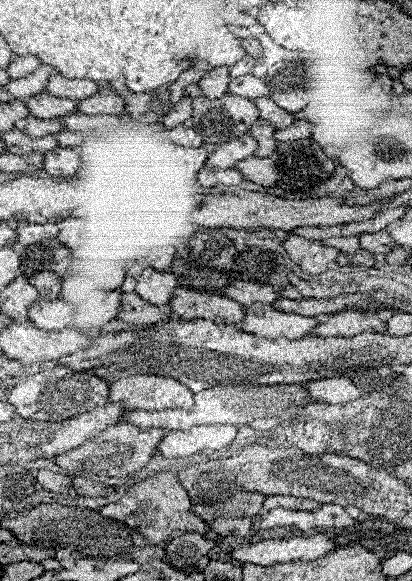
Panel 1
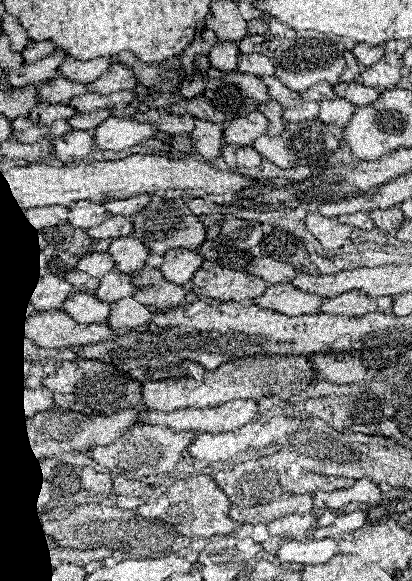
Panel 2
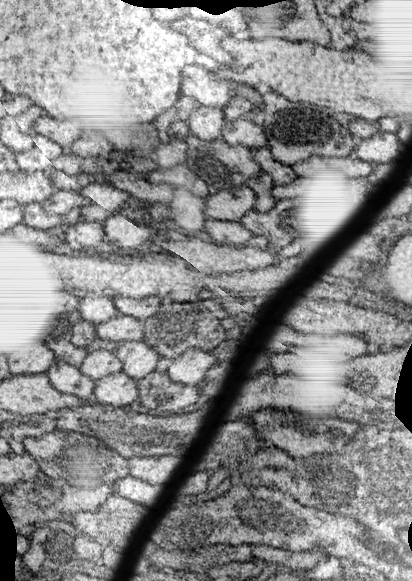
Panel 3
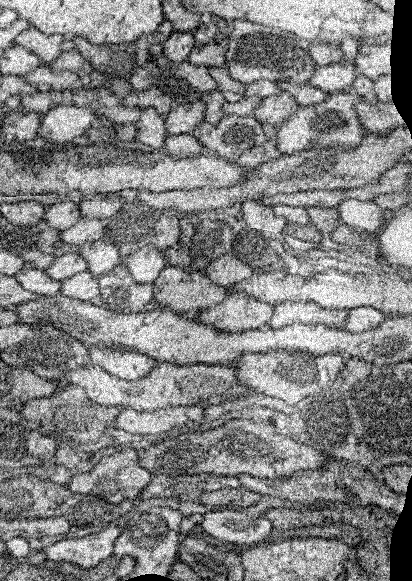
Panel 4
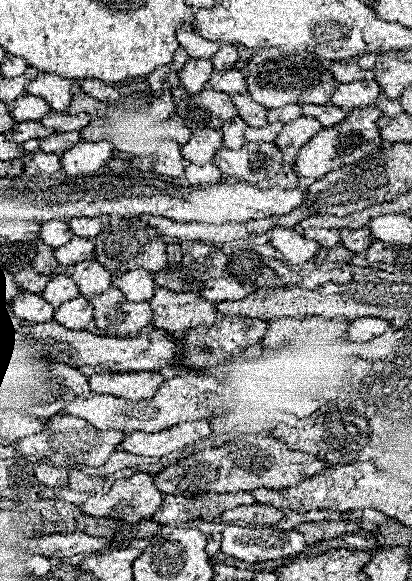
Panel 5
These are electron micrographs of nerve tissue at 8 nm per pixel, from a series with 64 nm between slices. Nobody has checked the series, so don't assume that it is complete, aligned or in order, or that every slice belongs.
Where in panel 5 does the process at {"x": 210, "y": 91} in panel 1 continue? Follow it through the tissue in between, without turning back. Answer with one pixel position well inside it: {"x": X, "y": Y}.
{"x": 196, "y": 74}

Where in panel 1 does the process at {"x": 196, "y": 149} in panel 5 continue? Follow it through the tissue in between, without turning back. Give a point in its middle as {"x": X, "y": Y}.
{"x": 228, "y": 154}

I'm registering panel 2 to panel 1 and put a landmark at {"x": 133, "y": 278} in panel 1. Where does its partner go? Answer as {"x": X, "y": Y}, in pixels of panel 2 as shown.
{"x": 161, "y": 258}

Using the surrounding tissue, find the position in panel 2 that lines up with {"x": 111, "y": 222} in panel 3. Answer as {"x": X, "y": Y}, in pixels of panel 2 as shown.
{"x": 95, "y": 130}

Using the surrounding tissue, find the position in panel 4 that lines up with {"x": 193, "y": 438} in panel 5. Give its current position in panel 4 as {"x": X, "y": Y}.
{"x": 176, "y": 420}

